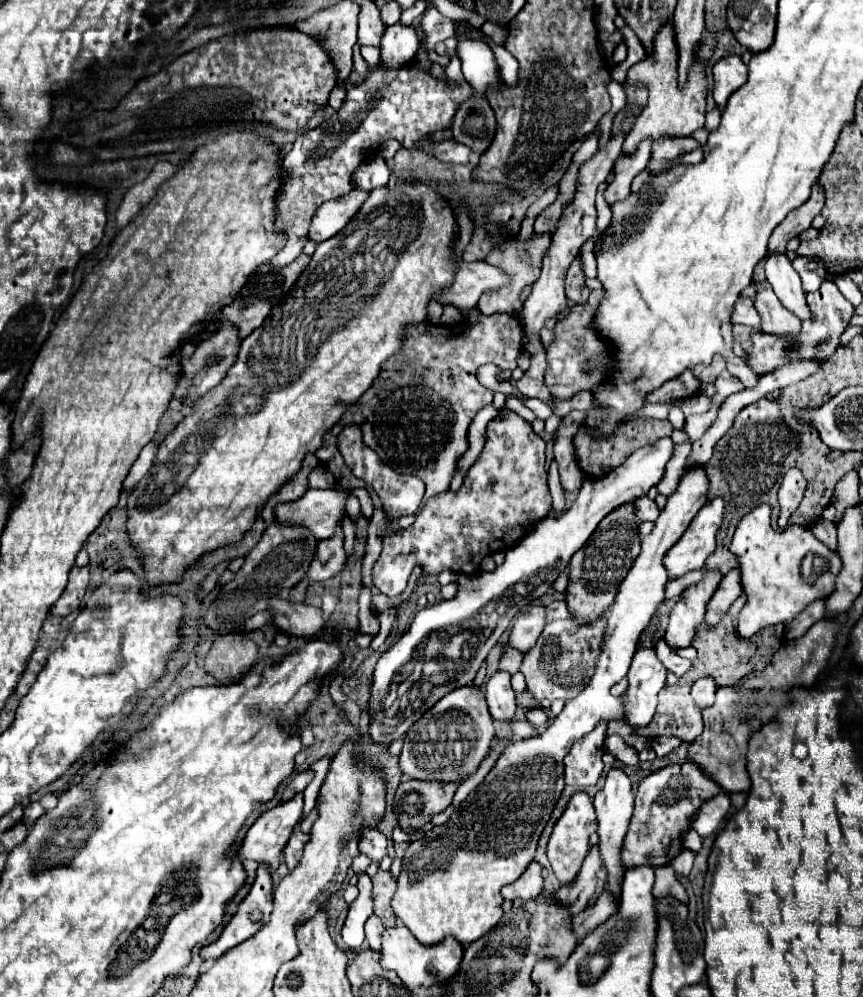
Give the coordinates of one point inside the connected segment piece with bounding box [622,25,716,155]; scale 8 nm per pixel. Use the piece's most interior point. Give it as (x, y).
(670, 112)

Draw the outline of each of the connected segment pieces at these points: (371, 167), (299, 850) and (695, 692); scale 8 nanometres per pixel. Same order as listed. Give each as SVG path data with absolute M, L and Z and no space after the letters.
M374 157L370 161L364 161L354 171L354 187L362 191L372 191L376 187L384 187L390 179L390 169L382 157Z
M296 831L292 837L290 837L290 841L288 841L288 851L292 853L292 849L294 850L295 857L297 858L298 861L300 861L302 854L303 854L303 849L304 845L308 843L308 839L310 841L311 837L308 837L308 835L304 835L304 833L300 833L300 831Z
M700 677L694 685L692 685L692 697L694 697L694 701L696 701L696 705L700 707L700 709L704 709L704 707L710 707L712 703L714 703L714 693L716 693L716 689L718 689L718 685L716 685L716 681L712 679L712 677Z

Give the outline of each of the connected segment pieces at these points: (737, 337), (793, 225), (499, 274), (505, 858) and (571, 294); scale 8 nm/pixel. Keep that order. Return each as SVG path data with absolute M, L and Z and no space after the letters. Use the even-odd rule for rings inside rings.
M733 324L733 337L734 340L742 345L746 345L746 342L750 341L751 334L755 332L761 332L761 329L753 329L742 324Z
M816 183L816 185L814 185L814 193L810 195L810 199L808 199L804 205L800 205L798 209L794 209L794 213L790 213L790 215L774 229L774 233L770 235L770 239L768 239L768 253L766 253L766 257L756 265L756 269L754 269L754 281L762 283L762 281L766 279L766 277L764 277L764 261L768 259L768 255L774 253L774 251L786 251L786 243L788 243L792 237L796 237L798 233L802 233L802 231L806 231L806 229L810 227L812 219L822 211L822 205L824 205L824 201L822 201L822 189L818 189L818 183Z
M474 261L474 263L460 263L454 283L448 291L436 297L440 303L450 303L458 309L476 307L482 293L490 289L500 289L510 283L510 275L500 267L490 265L488 261Z
M704 467L684 469L676 491L668 497L652 533L642 539L642 551L618 589L608 613L602 657L598 659L596 673L584 693L566 701L562 713L544 733L508 745L484 783L468 795L466 807L460 813L454 813L448 823L426 831L422 839L412 841L406 849L398 889L392 897L392 909L398 921L402 921L422 945L436 945L446 937L454 937L466 947L484 937L500 921L500 905L504 901L500 889L516 881L534 859L538 837L564 789L562 759L572 743L590 733L600 719L612 721L622 719L624 715L622 701L610 695L610 687L626 677L630 657L634 657L634 645L638 645L638 633L646 629L650 617L664 601L668 575L662 557L682 537L698 509L706 505L708 489L710 479ZM548 761L554 763L550 765L554 767L554 773L546 773L546 769L526 769L526 773L518 773L518 767L522 769L526 765L542 765Z
M578 255L572 261L572 265L568 269L568 275L566 275L566 295L574 303L586 303L590 291L592 289L586 285L586 275L584 275L584 269L582 269L582 259Z

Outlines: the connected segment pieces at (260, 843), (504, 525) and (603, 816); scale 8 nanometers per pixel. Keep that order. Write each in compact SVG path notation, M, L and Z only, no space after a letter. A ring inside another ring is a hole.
M296 793L294 799L274 809L268 809L252 823L236 855L242 861L252 859L258 863L266 863L270 871L274 871L280 865L282 847L286 845L292 827L298 823L300 815L302 815L302 793Z
M514 411L498 413L488 425L484 451L472 465L462 487L456 493L434 495L420 507L410 527L384 535L384 549L374 565L372 581L384 595L396 597L406 589L416 563L432 575L438 575L442 569L464 575L478 573L484 555L512 547L526 529L546 517L550 505L552 497L548 491L542 437ZM486 525L488 529L484 531Z
M612 767L606 773L604 779L604 787L596 793L594 797L594 809L596 809L596 817L598 817L598 835L600 835L600 851L602 851L602 859L604 859L604 867L608 869L610 877L606 881L606 891L618 895L620 893L620 883L622 883L622 875L624 875L624 867L620 863L618 857L618 849L622 849L622 841L632 817L632 807L634 807L634 795L630 791L630 777L626 775L626 771L622 767Z

